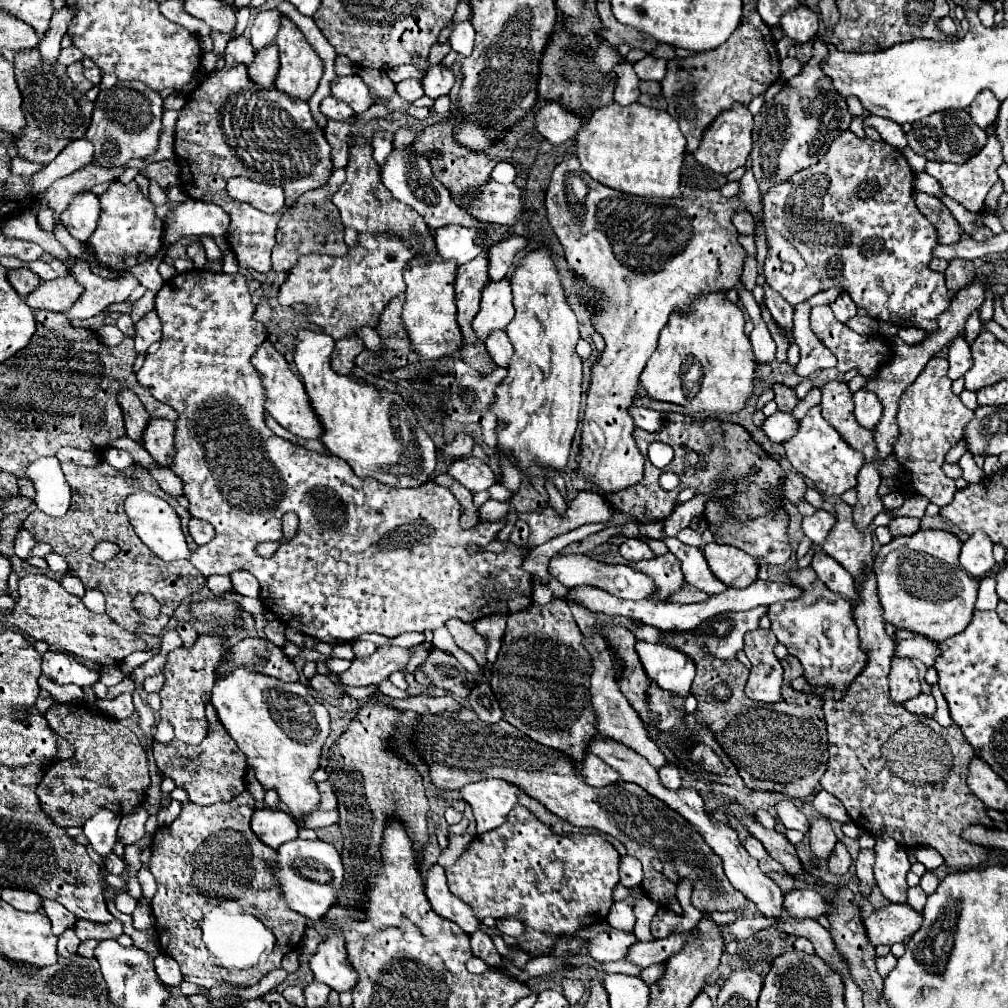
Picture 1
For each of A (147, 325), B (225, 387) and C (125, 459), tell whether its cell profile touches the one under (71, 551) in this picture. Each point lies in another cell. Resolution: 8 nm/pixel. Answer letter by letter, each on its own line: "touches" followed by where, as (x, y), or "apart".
A: apart
B: touches (147, 544)
C: touches (115, 467)

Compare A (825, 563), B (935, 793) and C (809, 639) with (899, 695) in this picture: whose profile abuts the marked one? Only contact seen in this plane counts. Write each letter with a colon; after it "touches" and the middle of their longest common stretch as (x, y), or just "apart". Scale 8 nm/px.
A: apart
B: touches (888, 685)
C: apart

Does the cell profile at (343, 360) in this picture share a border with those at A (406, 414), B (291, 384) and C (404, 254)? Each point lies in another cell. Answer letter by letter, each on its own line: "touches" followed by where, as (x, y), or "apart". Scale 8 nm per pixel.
A: touches (330, 363)
B: apart
C: touches (345, 336)

